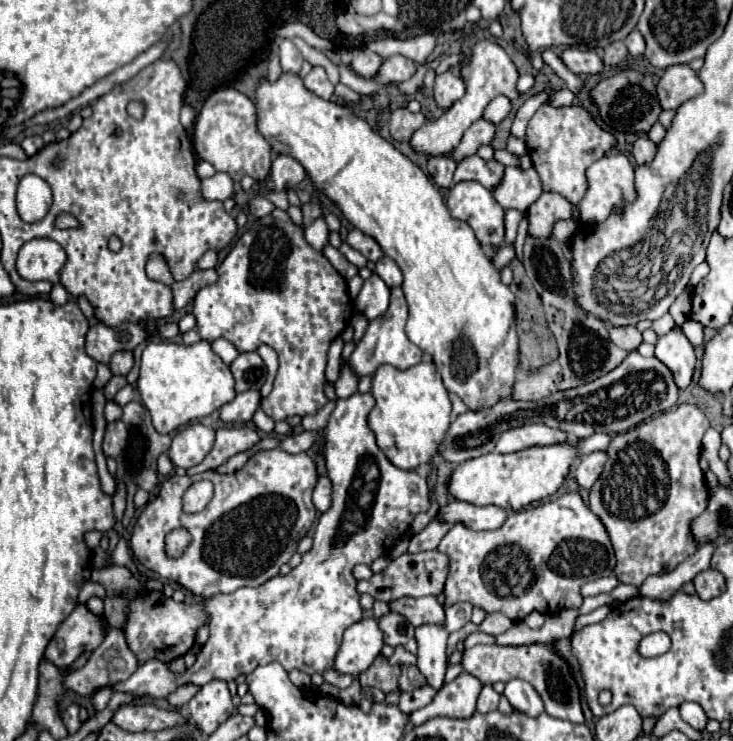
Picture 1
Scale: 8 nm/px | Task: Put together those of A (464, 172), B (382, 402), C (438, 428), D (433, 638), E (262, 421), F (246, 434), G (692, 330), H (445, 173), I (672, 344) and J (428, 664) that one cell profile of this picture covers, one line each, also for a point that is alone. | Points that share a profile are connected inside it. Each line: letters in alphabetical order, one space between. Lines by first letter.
A
B C
D J
E
F
G
H
I

